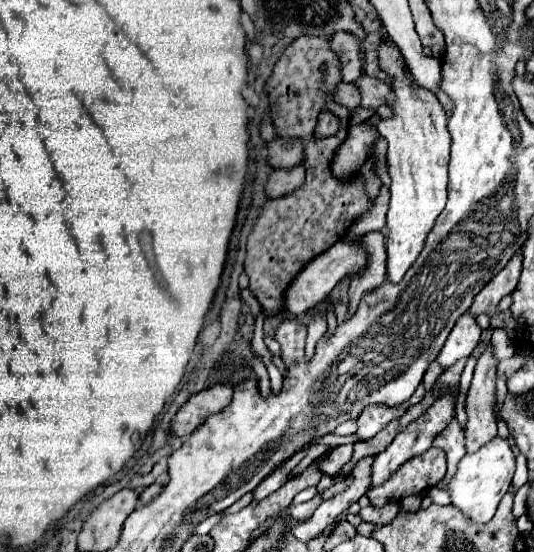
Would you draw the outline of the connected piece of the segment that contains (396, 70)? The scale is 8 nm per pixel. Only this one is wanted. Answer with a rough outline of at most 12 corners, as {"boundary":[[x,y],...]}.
{"boundary":[[395,77],[389,143],[387,279],[399,283],[447,201],[451,135],[433,93]]}

